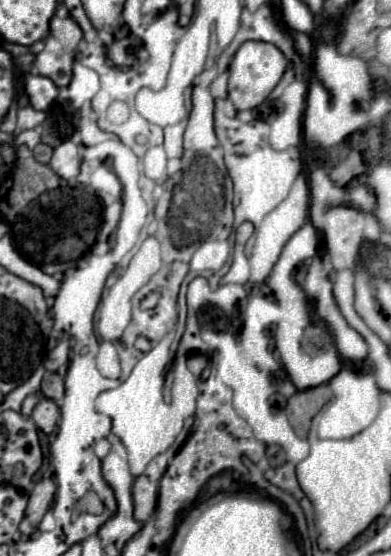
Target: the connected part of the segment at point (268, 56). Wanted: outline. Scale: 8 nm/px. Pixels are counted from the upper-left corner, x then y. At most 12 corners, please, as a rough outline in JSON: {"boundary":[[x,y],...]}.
{"boundary":[[245,41],[229,65],[229,99],[261,105],[283,77],[275,45]]}

